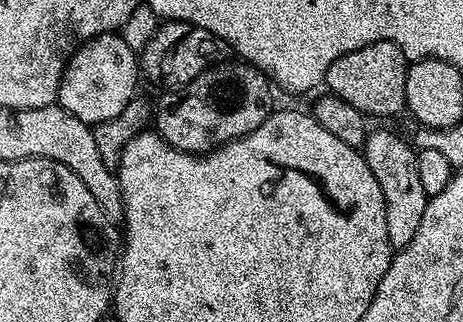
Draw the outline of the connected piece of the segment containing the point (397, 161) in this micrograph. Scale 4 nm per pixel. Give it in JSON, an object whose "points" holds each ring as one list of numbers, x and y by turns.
{"points":[[380,128,377,132,376,129,369,131,362,149,365,162,374,178,378,178,378,186,382,186,382,198,386,202,386,234,396,250,406,247,410,238,414,238,418,222,422,222,422,210,426,210,430,199,422,190,422,182,418,182,417,149,409,141,408,144,398,133]]}

